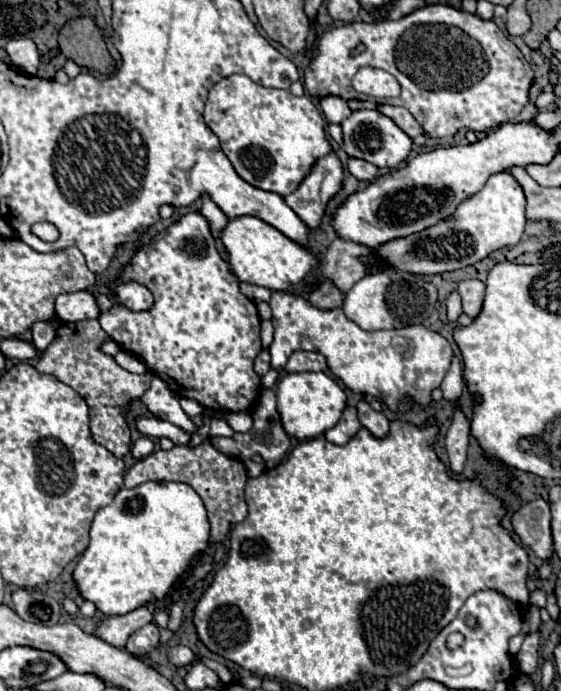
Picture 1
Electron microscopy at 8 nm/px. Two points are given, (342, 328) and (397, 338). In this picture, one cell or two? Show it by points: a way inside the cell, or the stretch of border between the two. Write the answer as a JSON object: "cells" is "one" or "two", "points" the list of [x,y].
{"cells":"one","points":[[384,338],[392,333]]}

